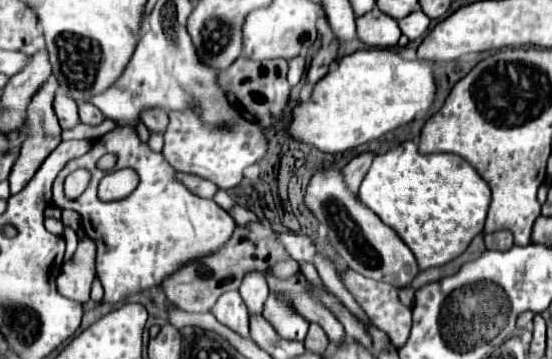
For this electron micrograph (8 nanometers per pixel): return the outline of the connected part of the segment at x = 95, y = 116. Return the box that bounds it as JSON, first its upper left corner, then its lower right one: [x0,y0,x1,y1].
[78,103,104,125]

